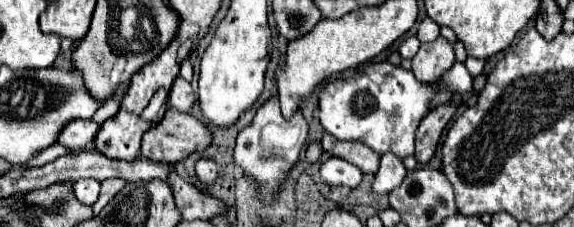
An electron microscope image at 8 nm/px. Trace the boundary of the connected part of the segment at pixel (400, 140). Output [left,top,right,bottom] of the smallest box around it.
[318,62,432,158]

